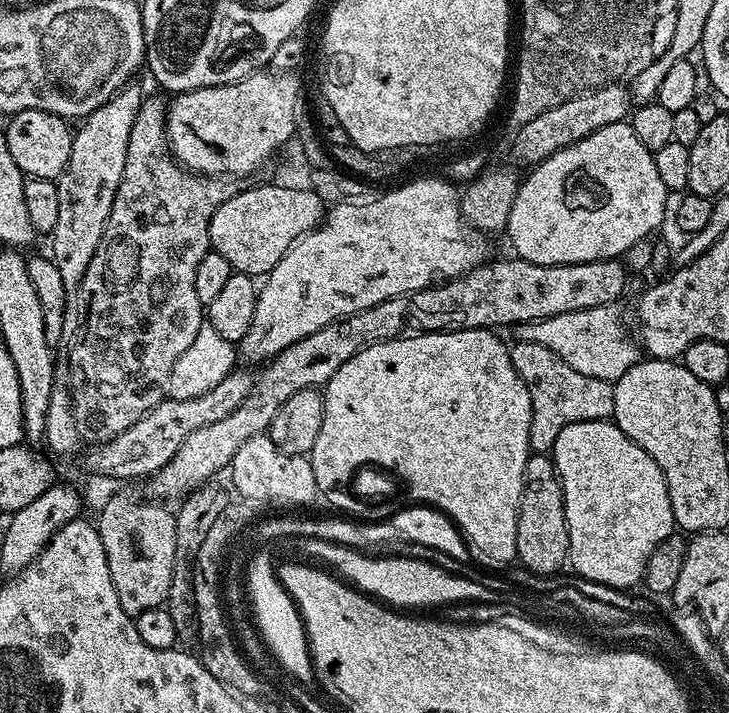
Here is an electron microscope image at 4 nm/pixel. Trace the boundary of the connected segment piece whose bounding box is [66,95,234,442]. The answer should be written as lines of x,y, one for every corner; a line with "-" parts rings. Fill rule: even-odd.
151,95
145,98
130,132
126,170
122,170
122,182
118,182
118,194
102,242
98,242
90,266
86,266
86,278
82,278
82,334
71,341
72,350
66,354
74,418
85,441
112,440
166,398
174,362
182,358
182,350
194,342
198,330
206,323
205,305
198,302
194,290
194,270
198,270
198,262
210,251
208,231
214,210
232,197
234,188
228,184
231,183
215,176
189,172
174,159
168,144
166,100

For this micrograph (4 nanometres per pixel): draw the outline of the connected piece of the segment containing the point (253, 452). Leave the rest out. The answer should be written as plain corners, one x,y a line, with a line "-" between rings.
266,434
250,438
250,442
244,442
238,448
238,454
234,454
230,465
230,474
235,476
236,484
245,495
285,504
288,510
300,510
296,508
304,508
318,497
311,459
280,452

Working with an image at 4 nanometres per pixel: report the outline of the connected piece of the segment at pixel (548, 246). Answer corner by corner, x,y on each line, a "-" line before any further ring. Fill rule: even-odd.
628,122
602,126
602,130
598,130
586,138
582,138
562,150
558,150
554,155
546,157
541,164
535,165
529,172
532,173
528,177
525,175
521,179
520,189
514,198
514,206
510,206
510,218
508,219
506,236
512,239
512,248
516,251
513,253
519,259
531,264
558,266
559,264
581,264
582,262
614,260
623,257
623,252
630,251
639,240
644,240
651,232
659,230
660,223
664,220
664,211
667,208
669,211
670,208
670,200
668,204
670,193
666,186
662,186
662,177
658,174
655,155
650,150
646,150
646,146
642,146
642,142
638,142
638,137
635,136
631,123

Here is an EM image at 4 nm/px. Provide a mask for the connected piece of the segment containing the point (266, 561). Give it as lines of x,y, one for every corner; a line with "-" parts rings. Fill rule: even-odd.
260,548
253,553
247,567
247,594
251,604
253,617
271,657
295,678
301,687
311,687
315,683
315,668
312,665
308,638
305,634
304,622
296,604
279,580
276,571
276,560
273,551

